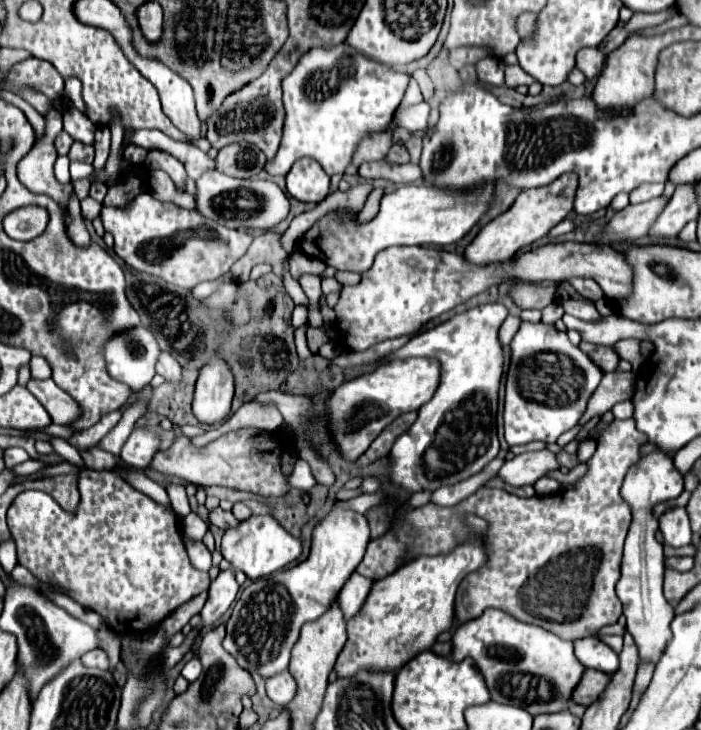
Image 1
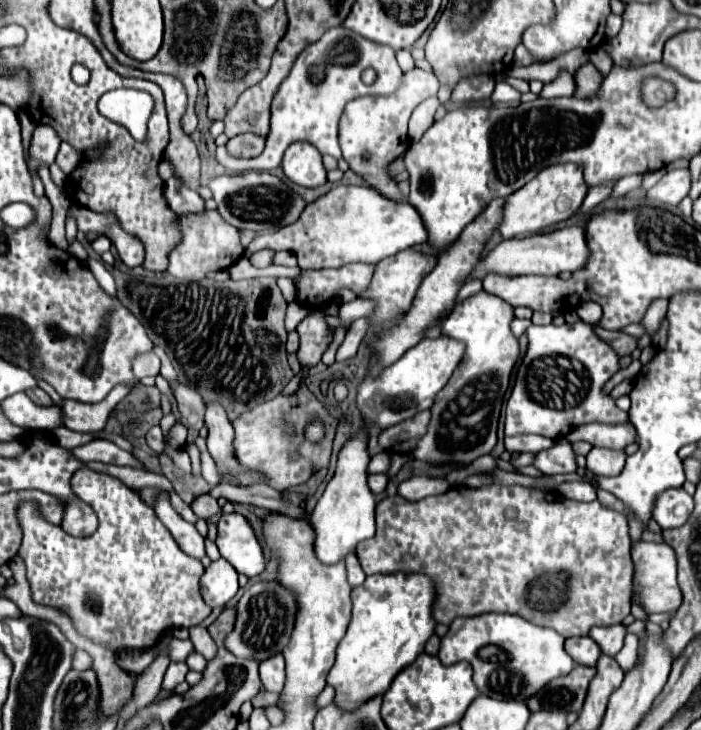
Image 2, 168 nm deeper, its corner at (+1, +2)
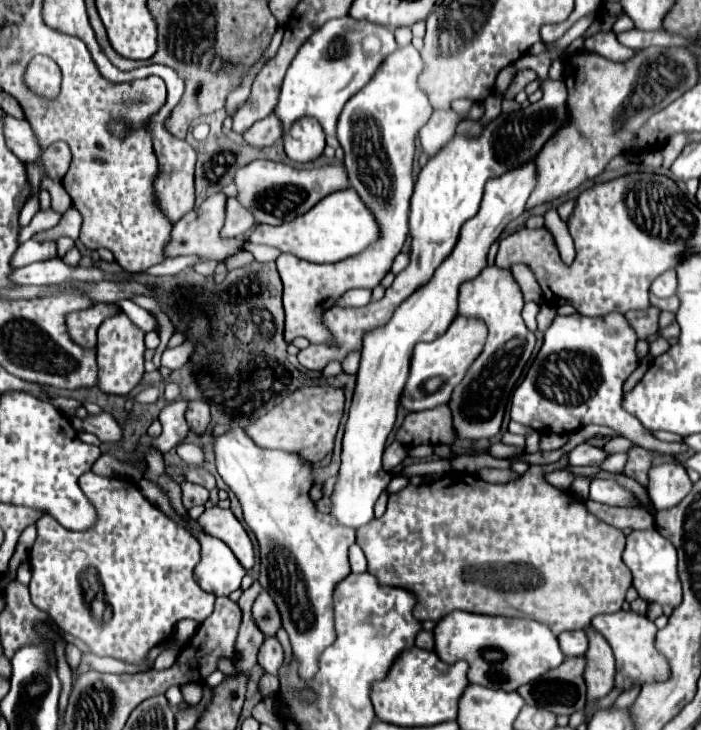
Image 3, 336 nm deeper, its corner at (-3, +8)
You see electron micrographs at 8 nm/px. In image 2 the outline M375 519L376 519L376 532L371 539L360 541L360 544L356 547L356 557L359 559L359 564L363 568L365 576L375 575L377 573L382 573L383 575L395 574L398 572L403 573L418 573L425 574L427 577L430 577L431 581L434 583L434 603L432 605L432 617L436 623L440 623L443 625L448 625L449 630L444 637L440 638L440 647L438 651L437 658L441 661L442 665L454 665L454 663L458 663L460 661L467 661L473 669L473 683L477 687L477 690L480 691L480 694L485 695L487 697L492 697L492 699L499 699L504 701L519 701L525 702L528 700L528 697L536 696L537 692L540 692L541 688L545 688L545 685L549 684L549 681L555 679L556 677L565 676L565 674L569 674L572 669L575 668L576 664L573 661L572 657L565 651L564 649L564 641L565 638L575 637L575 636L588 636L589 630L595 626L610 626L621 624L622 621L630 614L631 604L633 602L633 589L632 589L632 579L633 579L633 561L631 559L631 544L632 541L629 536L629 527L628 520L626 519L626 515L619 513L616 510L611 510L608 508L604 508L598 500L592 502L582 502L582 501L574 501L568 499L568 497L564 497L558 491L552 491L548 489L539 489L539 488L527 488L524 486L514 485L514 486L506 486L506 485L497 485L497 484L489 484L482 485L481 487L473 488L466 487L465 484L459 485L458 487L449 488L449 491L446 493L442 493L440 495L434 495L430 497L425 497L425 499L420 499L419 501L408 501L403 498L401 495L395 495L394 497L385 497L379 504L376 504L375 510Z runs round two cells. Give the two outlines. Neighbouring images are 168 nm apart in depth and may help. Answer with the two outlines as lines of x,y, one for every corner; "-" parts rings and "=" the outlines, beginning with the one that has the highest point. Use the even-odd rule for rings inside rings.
465,484
449,488
449,491
440,495
434,495
408,501
401,495
385,497
375,510
376,532
371,539
360,541
356,547
356,557
363,568
365,576
382,573
383,575
403,573
425,574
434,583
434,603
432,605
432,617
436,623
450,625
453,619
469,618
485,613
506,613
520,615
541,627
550,627
562,637
588,636
589,630
595,626
610,626
621,624
630,614
633,602
633,561
631,559
631,544
629,536
628,520
626,515
616,510
604,508
598,500
592,502
574,501
564,497
558,491
539,488
527,488
514,485
489,484
481,487
466,487
=
485,613
469,618
456,618
448,626
449,630
440,638
437,658
442,665
454,665
467,661
473,669
473,683
480,694
492,699
525,702
528,697
536,696
541,688
556,677
569,674
576,664
564,649
565,638
550,627
533,625
520,615
506,613

